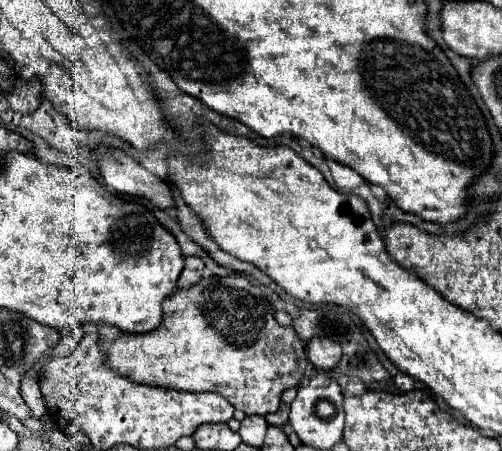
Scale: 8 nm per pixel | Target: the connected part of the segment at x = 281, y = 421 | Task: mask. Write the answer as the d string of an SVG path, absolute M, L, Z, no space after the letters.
M284 396L282 404L280 404L280 410L274 412L274 414L268 414L268 416L266 416L266 422L272 424L272 426L278 426L278 428L284 430L286 434L290 434L290 432L292 432L292 426L290 426L290 422L288 422L288 412L290 412L290 398Z

